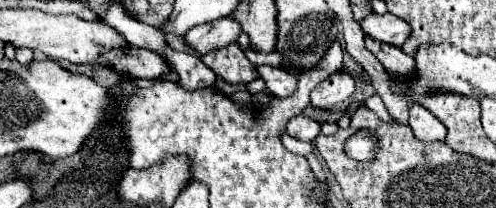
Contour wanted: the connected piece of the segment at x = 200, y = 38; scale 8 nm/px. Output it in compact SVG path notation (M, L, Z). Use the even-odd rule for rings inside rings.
M220 17L204 25L196 25L186 33L186 43L200 53L208 53L216 47L230 45L228 41L238 41L242 27L236 25L234 17Z

